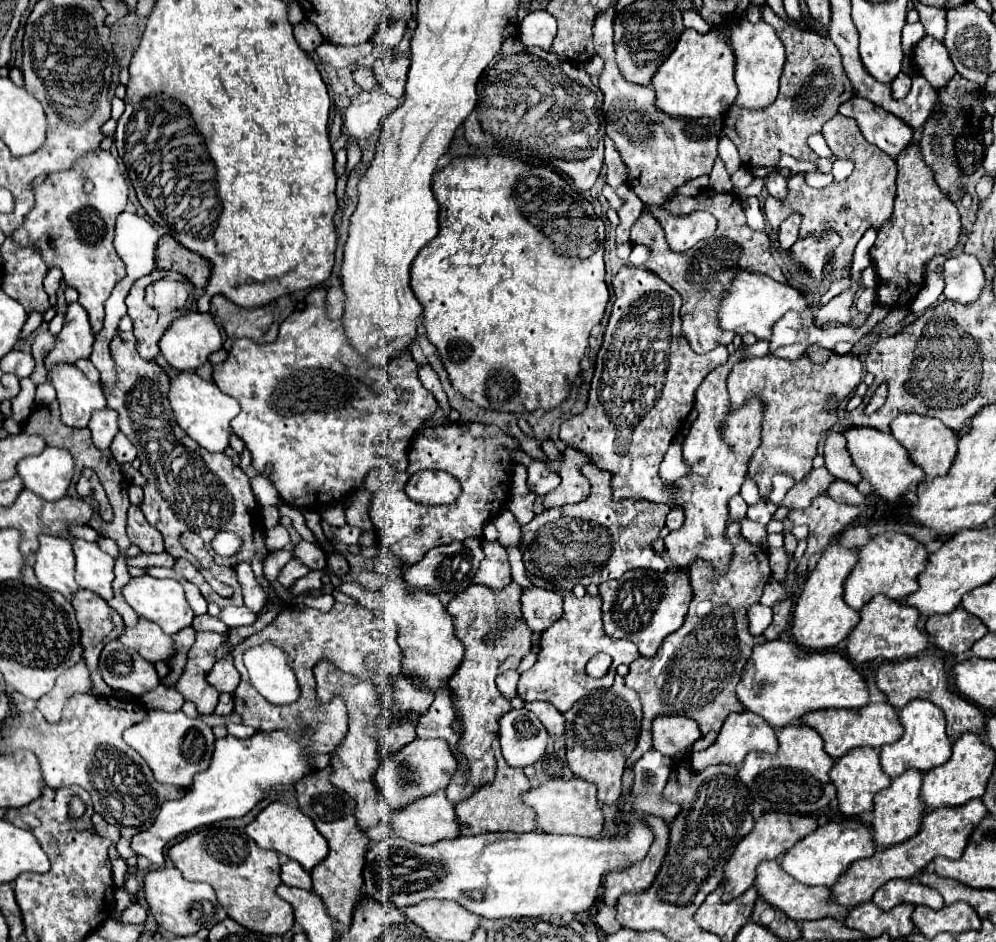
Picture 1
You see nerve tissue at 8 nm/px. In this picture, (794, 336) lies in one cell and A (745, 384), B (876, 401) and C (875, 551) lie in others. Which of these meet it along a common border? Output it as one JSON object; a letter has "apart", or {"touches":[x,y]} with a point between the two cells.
{"A":{"touches":[787,359]},"B":"apart","C":"apart"}

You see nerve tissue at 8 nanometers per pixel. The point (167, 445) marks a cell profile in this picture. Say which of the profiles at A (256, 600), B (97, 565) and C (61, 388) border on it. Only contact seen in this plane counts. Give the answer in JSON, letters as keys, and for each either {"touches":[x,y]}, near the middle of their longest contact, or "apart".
{"A":{"touches":[242,561]},"B":"apart","C":{"touches":[105,397]}}

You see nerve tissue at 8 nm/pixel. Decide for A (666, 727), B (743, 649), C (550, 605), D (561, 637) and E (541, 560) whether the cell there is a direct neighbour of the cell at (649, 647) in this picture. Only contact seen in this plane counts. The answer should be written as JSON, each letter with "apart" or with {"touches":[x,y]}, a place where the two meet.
{"A":"apart","B":{"touches":[683,621]},"C":"apart","D":{"touches":[608,634]},"E":{"touches":[633,568]}}

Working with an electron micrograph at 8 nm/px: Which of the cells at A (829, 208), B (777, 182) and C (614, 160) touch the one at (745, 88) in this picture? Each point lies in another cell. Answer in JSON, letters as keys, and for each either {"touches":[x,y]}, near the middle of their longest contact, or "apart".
{"A":"apart","B":"apart","C":"apart"}

